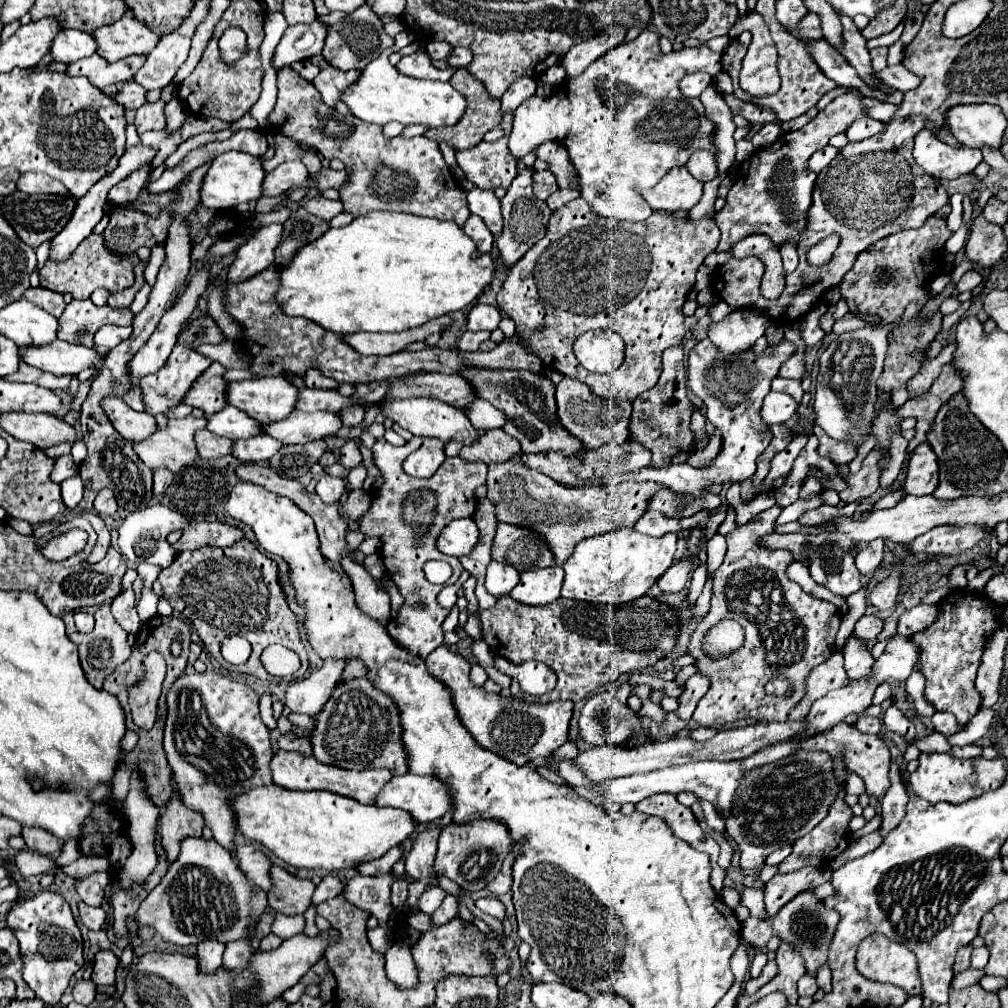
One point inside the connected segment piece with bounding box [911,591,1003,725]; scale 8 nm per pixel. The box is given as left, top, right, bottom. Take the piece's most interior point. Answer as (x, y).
(951, 649)

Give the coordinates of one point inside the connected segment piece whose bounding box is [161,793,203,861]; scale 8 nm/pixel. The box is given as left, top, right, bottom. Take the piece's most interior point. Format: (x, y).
(178, 822)

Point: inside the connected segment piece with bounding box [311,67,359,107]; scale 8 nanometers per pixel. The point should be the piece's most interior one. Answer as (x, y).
(329, 82)

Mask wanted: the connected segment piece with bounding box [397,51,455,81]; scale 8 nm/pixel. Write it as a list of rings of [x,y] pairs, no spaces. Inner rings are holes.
[[[417,51],[413,55],[407,55],[399,61],[397,69],[403,75],[409,77],[417,77],[417,79],[435,79],[435,81],[449,81],[449,77],[453,75],[453,67],[447,69],[435,69],[431,65],[431,57],[425,51]]]

